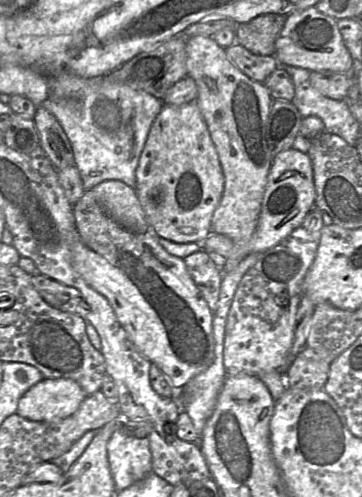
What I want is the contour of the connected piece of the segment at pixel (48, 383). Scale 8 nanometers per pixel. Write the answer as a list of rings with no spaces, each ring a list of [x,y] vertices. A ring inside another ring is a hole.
[[[43,378],[22,395],[16,414],[33,421],[63,419],[75,413],[86,397],[72,379]]]

